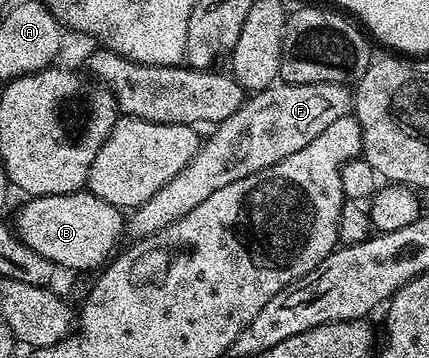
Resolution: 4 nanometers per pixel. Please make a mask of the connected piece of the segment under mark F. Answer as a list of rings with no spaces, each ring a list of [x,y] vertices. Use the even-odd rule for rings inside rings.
[[[278,82],[257,91],[238,112],[215,123],[213,130],[216,131],[203,139],[200,151],[186,168],[182,168],[182,172],[178,172],[178,176],[174,176],[174,180],[162,184],[150,200],[127,215],[127,237],[139,240],[162,232],[162,228],[186,216],[190,208],[198,208],[198,204],[202,204],[206,196],[218,192],[218,188],[254,176],[254,172],[262,172],[262,168],[270,168],[270,164],[278,164],[278,160],[286,160],[286,156],[306,148],[314,136],[319,136],[325,128],[330,128],[330,124],[351,113],[353,106],[353,91],[345,83],[294,85]]]

